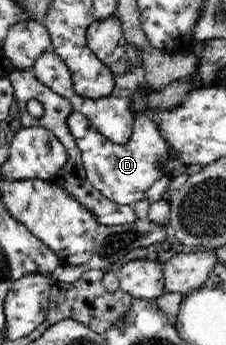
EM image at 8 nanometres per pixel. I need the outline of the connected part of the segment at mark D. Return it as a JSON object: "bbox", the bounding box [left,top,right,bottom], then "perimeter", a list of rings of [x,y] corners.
{"bbox":[67,89,169,205],"perimeter":[[[137,89],[133,95],[134,122],[131,139],[126,144],[109,143],[108,139],[92,125],[82,113],[73,111],[68,116],[67,124],[74,136],[76,145],[81,151],[81,161],[87,180],[104,197],[119,202],[120,205],[131,205],[145,198],[146,190],[165,176],[163,167],[169,160],[168,144],[164,141],[162,130],[146,114],[149,91]]]}

